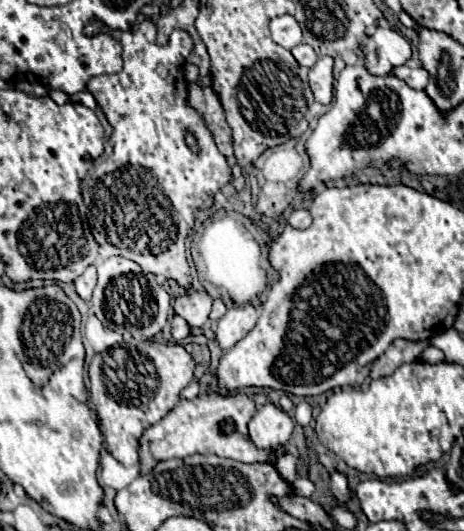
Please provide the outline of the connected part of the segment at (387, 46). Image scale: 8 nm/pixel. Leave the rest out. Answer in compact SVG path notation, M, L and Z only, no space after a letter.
M376 27L376 33L368 37L364 49L364 65L372 75L388 75L412 55L410 43L400 33L382 27Z

